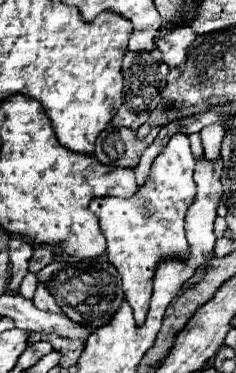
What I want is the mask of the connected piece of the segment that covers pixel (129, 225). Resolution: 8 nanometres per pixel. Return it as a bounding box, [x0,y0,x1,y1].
[89,133,195,325]

